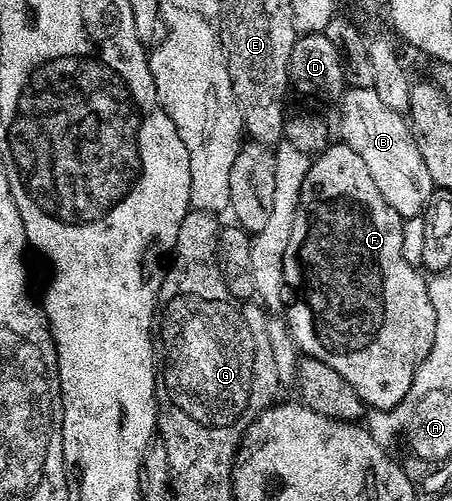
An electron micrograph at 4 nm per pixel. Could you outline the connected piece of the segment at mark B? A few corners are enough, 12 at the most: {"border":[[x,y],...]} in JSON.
{"border":[[372,87],[341,96],[340,142],[402,220],[435,188],[406,116]]}

